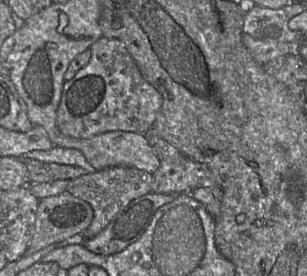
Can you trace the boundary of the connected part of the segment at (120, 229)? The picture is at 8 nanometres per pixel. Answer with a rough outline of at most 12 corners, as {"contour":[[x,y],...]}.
{"contour":[[148,193],[83,246],[113,255],[135,242],[177,194]]}

